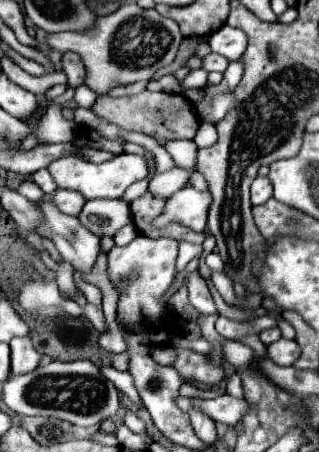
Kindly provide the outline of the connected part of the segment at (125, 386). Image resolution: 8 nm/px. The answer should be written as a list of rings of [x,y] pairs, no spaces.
[[[102,367],[102,373],[104,373],[122,393],[126,393],[134,405],[142,407],[142,403],[140,403],[140,399],[138,399],[138,395],[136,395],[134,383],[132,383],[132,375],[128,375],[126,371],[118,371],[118,369],[114,369],[114,367]]]

